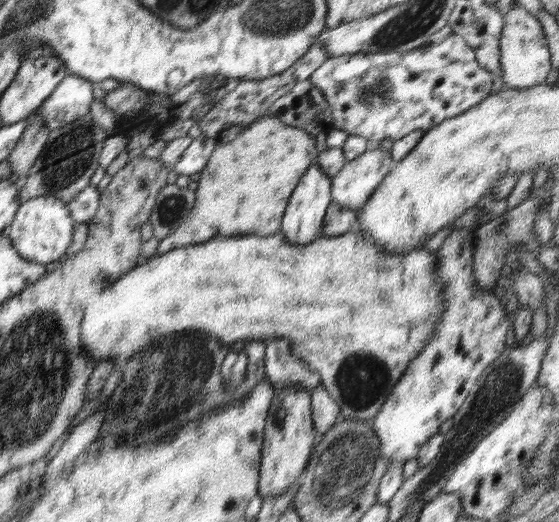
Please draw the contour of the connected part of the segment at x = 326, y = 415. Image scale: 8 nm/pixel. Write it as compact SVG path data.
M318 384L310 394L312 406L312 421L316 434L321 438L341 416L341 410L335 399L327 392L327 389Z

